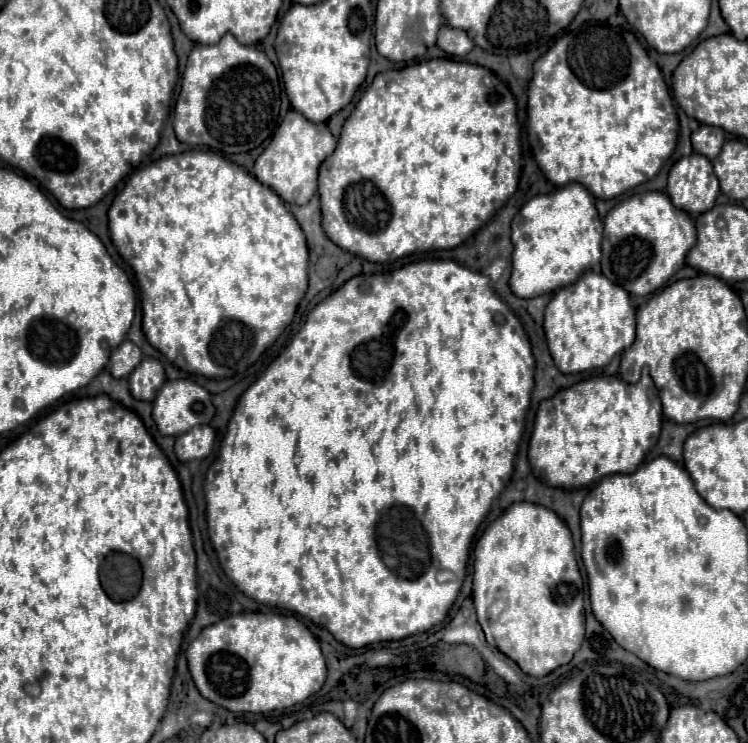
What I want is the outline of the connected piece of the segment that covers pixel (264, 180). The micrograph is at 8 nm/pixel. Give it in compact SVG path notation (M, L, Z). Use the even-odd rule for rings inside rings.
M292 109L280 123L270 145L256 159L252 173L262 185L268 185L282 201L306 205L318 187L318 169L324 159L334 151L334 147L336 139L324 123L316 125L308 121L302 113Z

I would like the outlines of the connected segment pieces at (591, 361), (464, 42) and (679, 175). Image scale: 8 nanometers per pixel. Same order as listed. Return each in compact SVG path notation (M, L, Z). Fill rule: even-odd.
M586 271L576 283L556 291L552 301L546 307L546 313L544 313L546 341L548 341L548 349L550 349L550 355L556 363L556 367L562 373L582 373L588 369L606 367L616 353L620 353L632 345L632 341L634 341L634 315L636 315L636 311L630 305L630 295L624 289L620 289L618 285L608 281L604 275L596 275L592 271Z
M444 25L438 33L438 47L454 57L464 57L474 47L472 39L462 29L452 29L450 25Z
M692 153L670 169L666 193L674 207L692 217L710 211L718 191L720 187L712 171L712 163L704 155Z

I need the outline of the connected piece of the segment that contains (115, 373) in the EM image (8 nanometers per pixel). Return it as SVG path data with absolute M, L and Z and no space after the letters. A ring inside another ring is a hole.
M124 341L112 351L108 371L114 379L122 379L128 377L128 373L132 373L132 369L136 369L140 361L142 361L142 351L138 349L138 345L134 345L132 341Z

